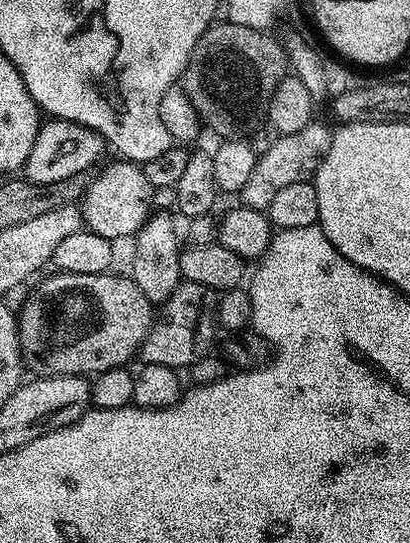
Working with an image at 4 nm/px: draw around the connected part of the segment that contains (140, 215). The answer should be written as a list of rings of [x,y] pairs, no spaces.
[[[117,160],[111,166],[102,168],[96,180],[92,180],[92,184],[86,190],[86,196],[80,203],[82,211],[82,220],[85,229],[96,232],[100,236],[109,238],[111,240],[119,240],[118,238],[133,239],[142,226],[149,221],[152,215],[152,208],[150,208],[150,201],[156,197],[154,187],[148,184],[148,180],[144,180],[144,172],[141,165],[134,160]]]

